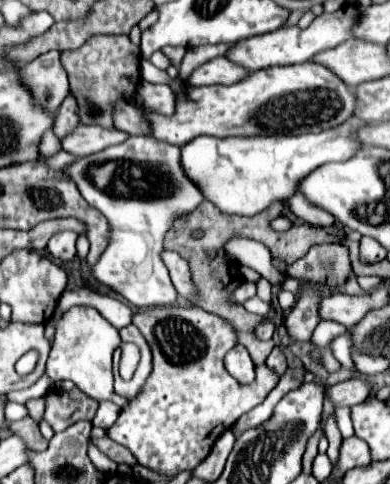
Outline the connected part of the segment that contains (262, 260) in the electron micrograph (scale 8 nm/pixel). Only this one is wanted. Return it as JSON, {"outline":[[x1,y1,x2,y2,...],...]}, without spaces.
{"outline":[[235,234,227,244,225,244,227,254,237,256,239,264,245,264,253,270,257,270,263,278,267,278,275,288,281,288,283,282,287,280,287,276,273,264,271,252,265,244,245,238,241,234]]}

